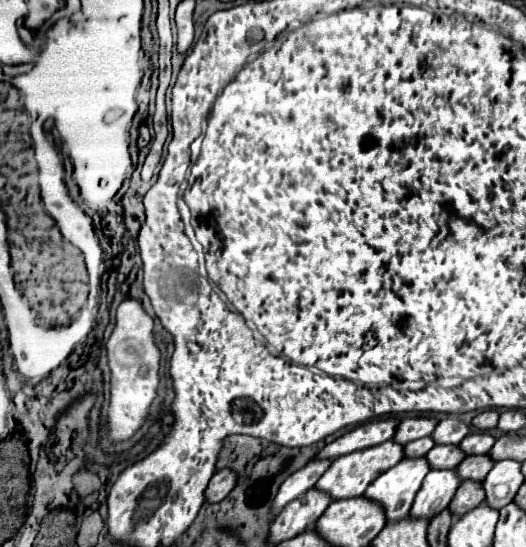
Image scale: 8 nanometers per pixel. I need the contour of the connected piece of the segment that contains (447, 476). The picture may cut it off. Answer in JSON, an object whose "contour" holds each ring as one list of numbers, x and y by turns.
{"contour":[[453,469,449,471,429,471,417,497,413,503,413,509,409,511,415,519,431,519,443,509,449,507,461,479]]}

